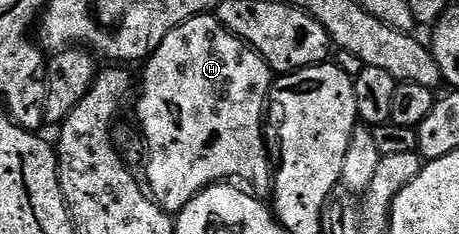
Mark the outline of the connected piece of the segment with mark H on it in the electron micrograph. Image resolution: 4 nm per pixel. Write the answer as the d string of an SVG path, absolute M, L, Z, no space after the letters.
M216 16L192 17L166 35L143 68L145 82L141 85L137 113L141 116L141 129L149 144L149 166L145 169L144 180L153 200L166 213L177 215L188 210L204 189L237 179L233 177L242 177L257 185L270 184L271 165L269 169L264 125L265 104L271 101L275 74L251 46L230 33Z

